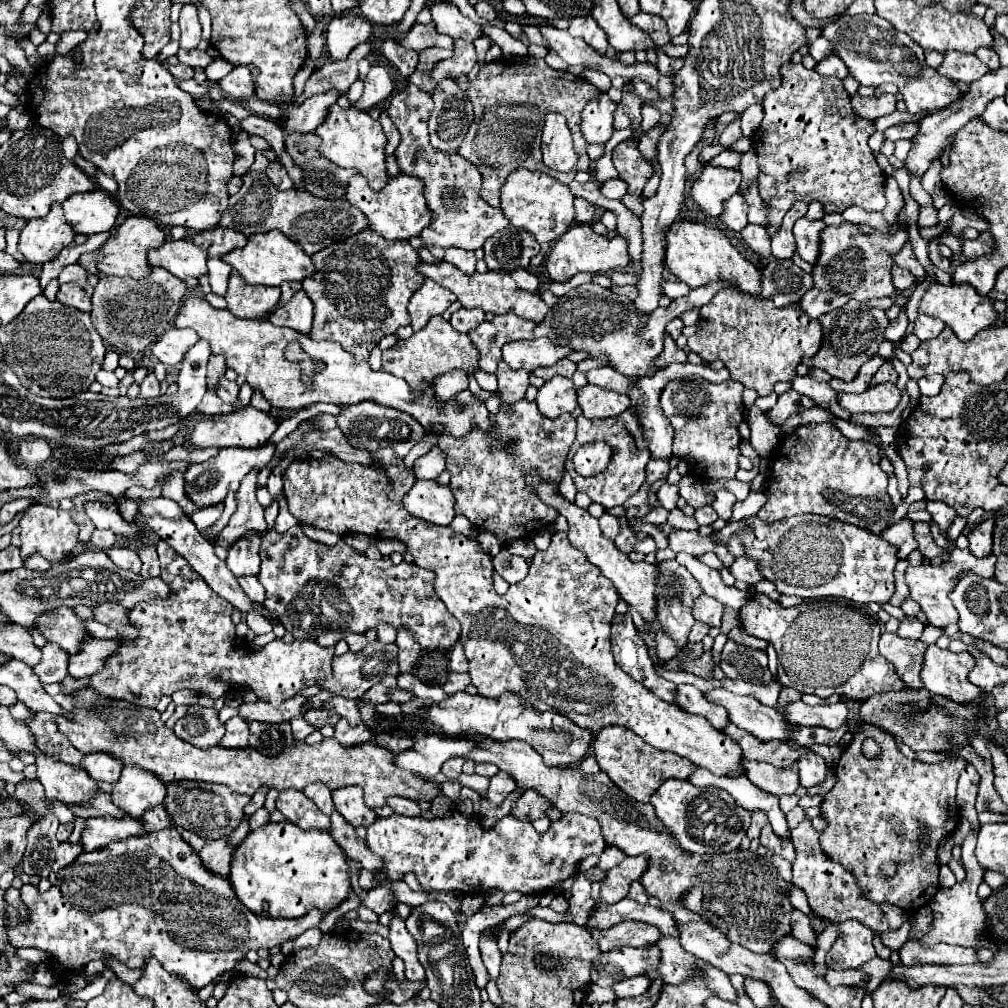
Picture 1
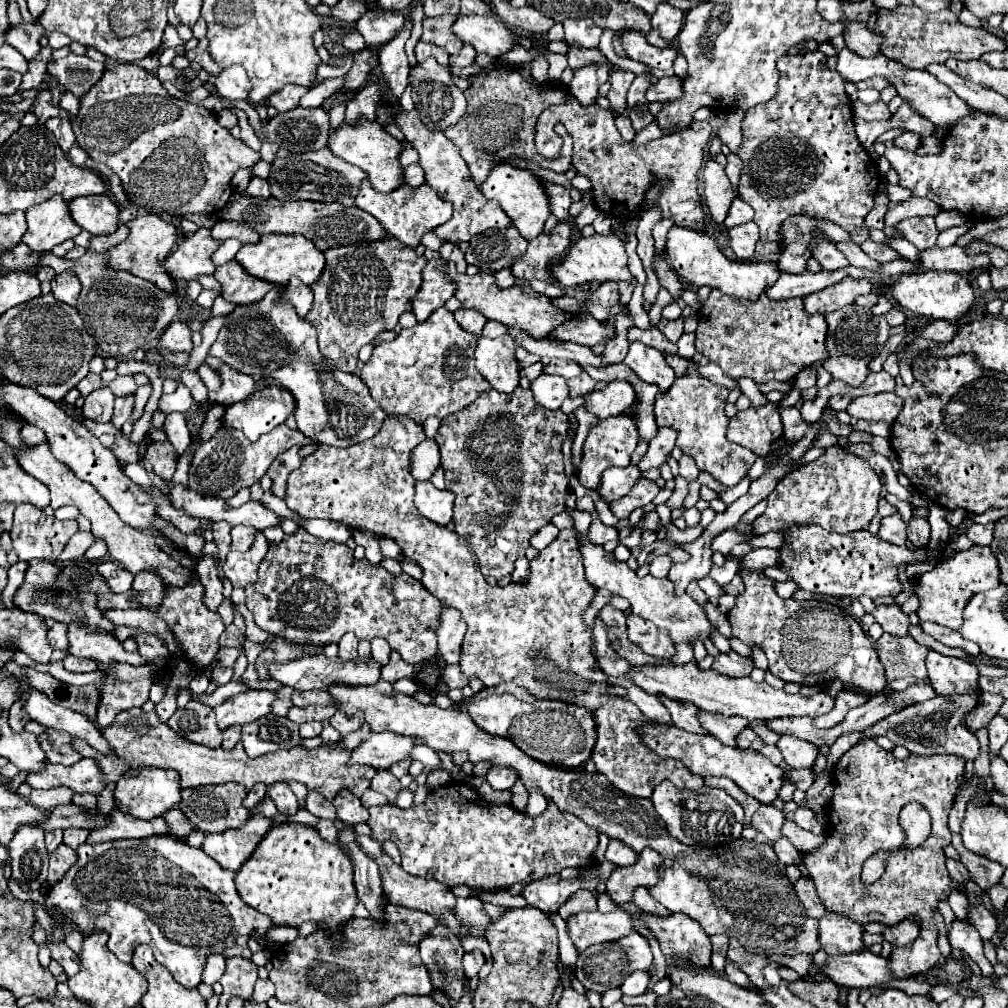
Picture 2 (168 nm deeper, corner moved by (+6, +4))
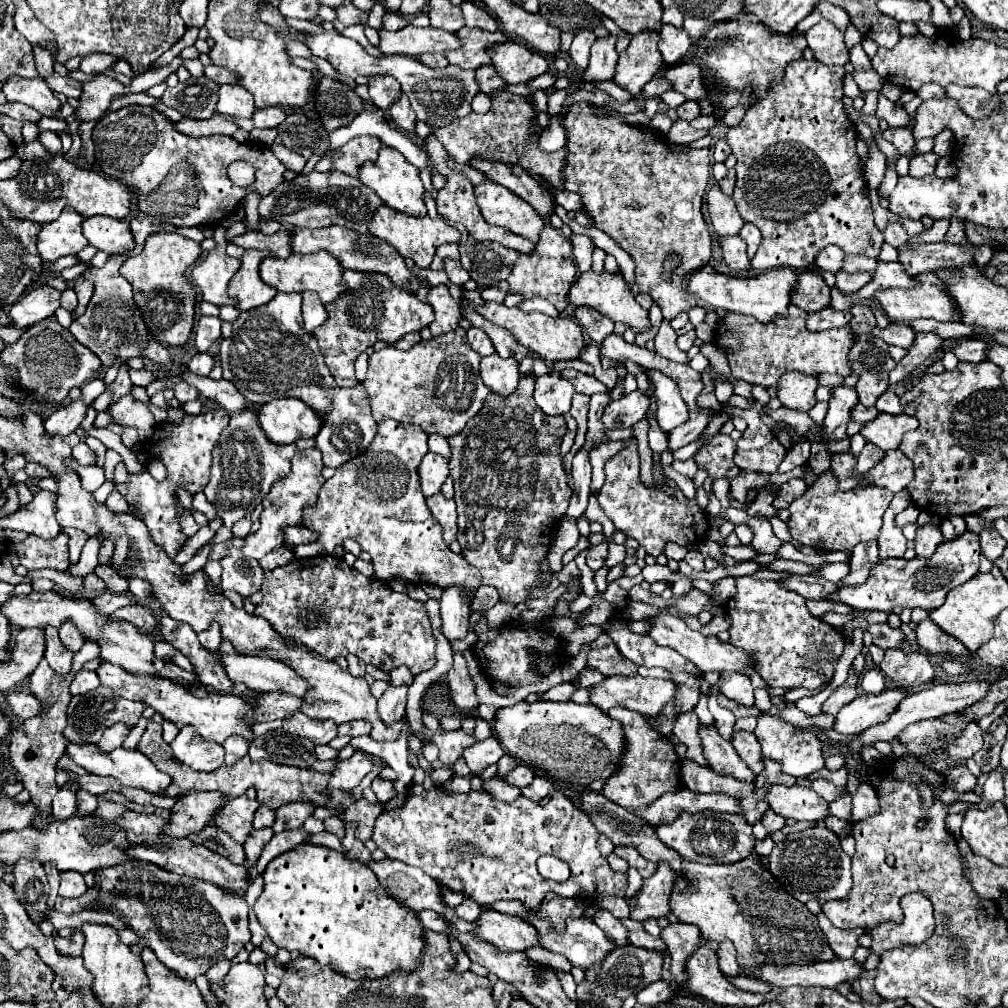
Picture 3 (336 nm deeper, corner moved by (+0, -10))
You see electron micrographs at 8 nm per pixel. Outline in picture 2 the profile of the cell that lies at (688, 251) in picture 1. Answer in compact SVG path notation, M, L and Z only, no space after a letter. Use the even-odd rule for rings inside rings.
M672 227L668 233L668 243L666 243L666 257L670 267L678 273L682 283L686 285L696 285L696 287L710 287L710 289L720 289L726 295L734 295L738 299L748 299L756 301L770 285L774 285L780 277L778 263L738 263L730 261L722 255L718 249L716 241L708 237L706 233L696 233L684 227Z

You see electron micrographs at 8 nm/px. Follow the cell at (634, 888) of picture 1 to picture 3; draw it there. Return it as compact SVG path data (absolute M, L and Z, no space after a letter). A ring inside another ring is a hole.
M670 923L668 927L662 929L660 939L666 943L668 953L672 955L672 975L676 979L676 985L682 987L684 983L684 963L688 959L688 955L694 951L694 947L698 947L700 939L700 931L698 927L690 925L690 923Z

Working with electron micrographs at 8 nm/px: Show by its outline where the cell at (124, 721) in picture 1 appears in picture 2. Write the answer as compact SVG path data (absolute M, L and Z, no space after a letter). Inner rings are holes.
M128 709L116 715L116 721L112 727L104 729L106 739L116 749L116 755L112 757L100 757L96 749L84 745L84 741L76 741L76 751L82 757L96 759L104 781L114 783L130 769L174 769L182 777L182 787L200 787L200 785L226 785L230 781L240 781L246 785L246 789L252 789L254 783L272 785L278 781L298 781L304 783L310 791L320 791L328 801L336 797L340 789L348 789L354 795L362 797L362 793L370 787L370 781L376 773L376 769L366 765L348 765L350 751L338 747L338 745L324 745L320 749L304 749L296 747L292 751L280 751L280 753L266 753L256 759L250 759L244 753L244 747L238 743L234 749L208 749L204 745L196 745L190 741L184 741L184 737L176 735L166 723L158 719L158 715L146 713L142 709Z

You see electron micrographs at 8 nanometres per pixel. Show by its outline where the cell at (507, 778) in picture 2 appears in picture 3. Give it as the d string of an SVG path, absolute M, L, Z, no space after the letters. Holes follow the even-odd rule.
M518 765L516 769L512 769L506 777L506 783L512 785L512 787L518 787L518 789L524 789L532 783L534 779L534 771L528 767L528 765Z

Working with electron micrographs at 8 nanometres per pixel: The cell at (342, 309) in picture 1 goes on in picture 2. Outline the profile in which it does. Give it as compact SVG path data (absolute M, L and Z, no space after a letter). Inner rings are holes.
M386 237L384 241L358 243L324 251L328 265L320 281L312 285L314 307L306 321L318 331L320 351L340 369L352 373L358 363L358 351L366 343L398 325L398 317L412 309L412 299L422 285L422 269L426 257L418 257L414 249L400 245L400 241Z

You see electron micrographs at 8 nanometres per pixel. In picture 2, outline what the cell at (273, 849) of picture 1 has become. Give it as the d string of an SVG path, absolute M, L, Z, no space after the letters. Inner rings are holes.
M298 823L276 825L276 829L260 841L260 849L256 849L248 865L236 873L236 887L244 903L270 917L274 925L300 927L304 921L332 925L334 949L344 943L342 929L354 917L358 905L348 855L338 845L324 841L316 829Z

